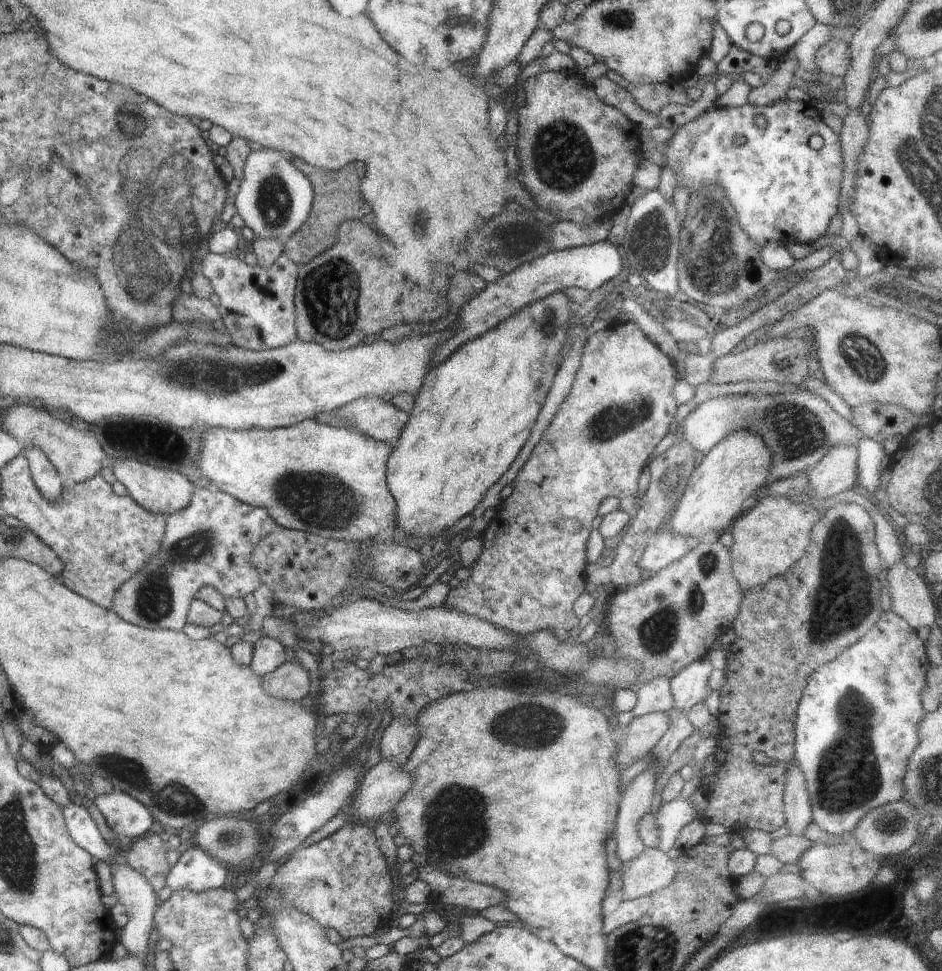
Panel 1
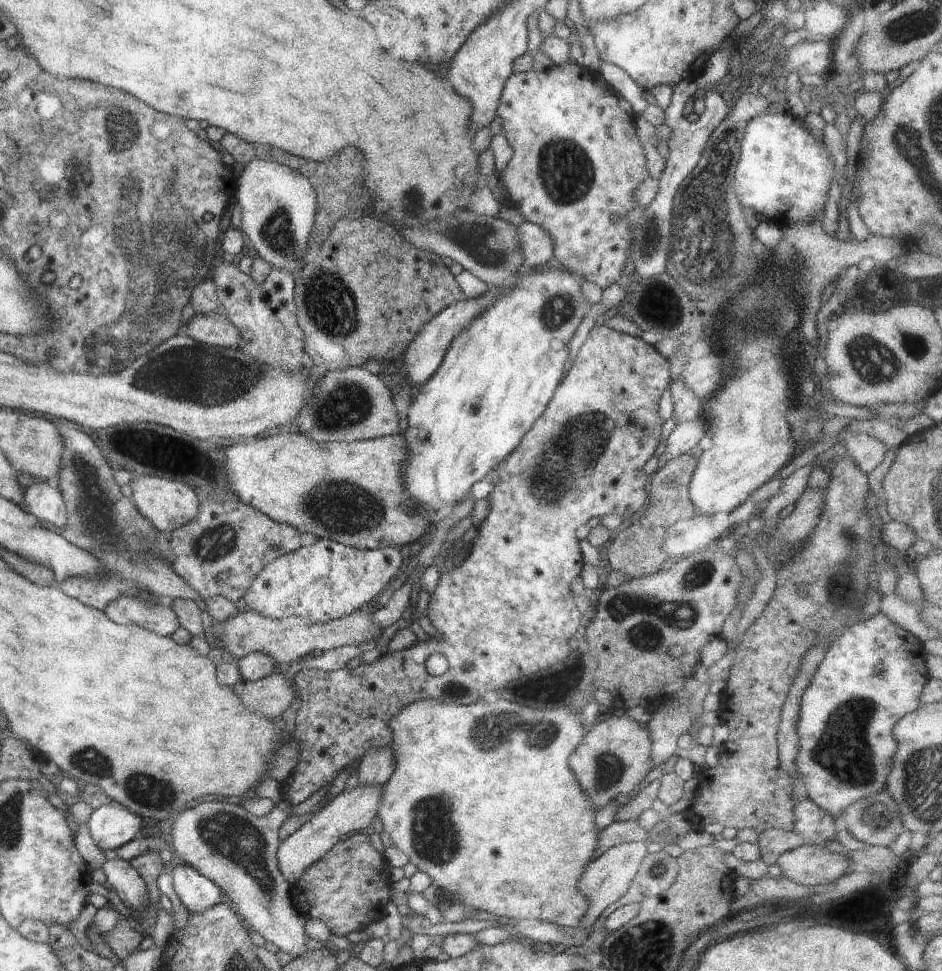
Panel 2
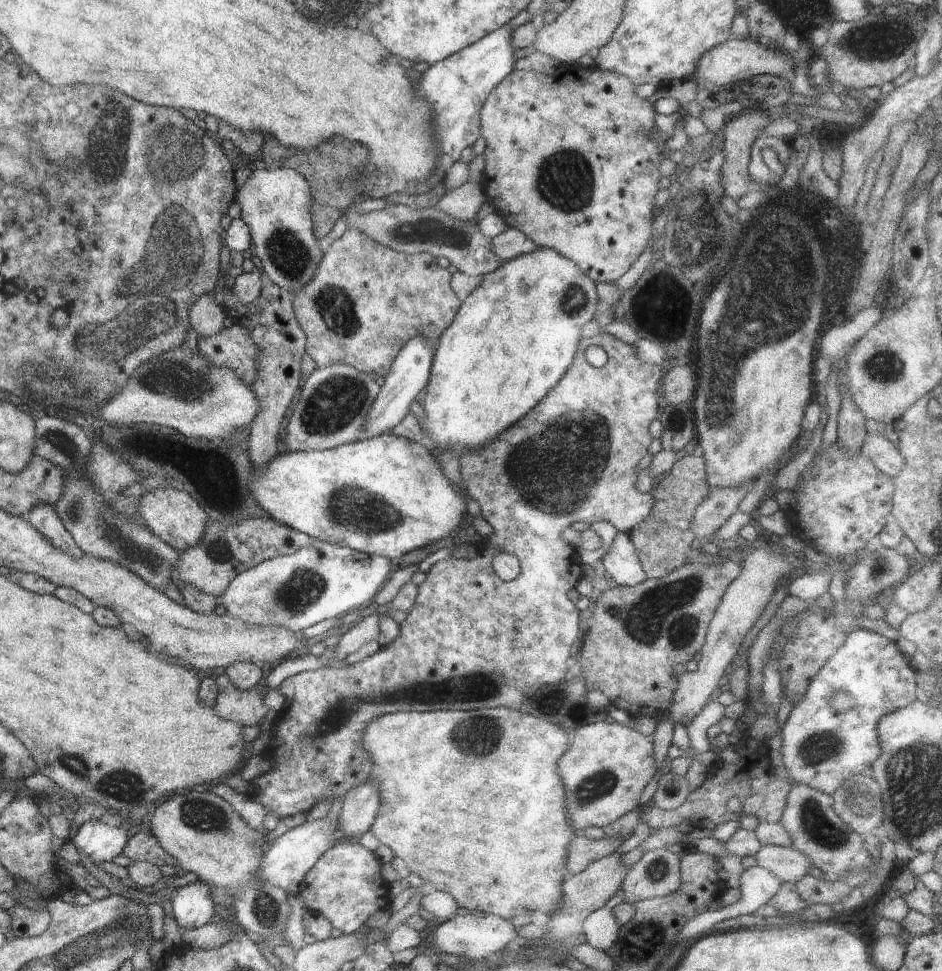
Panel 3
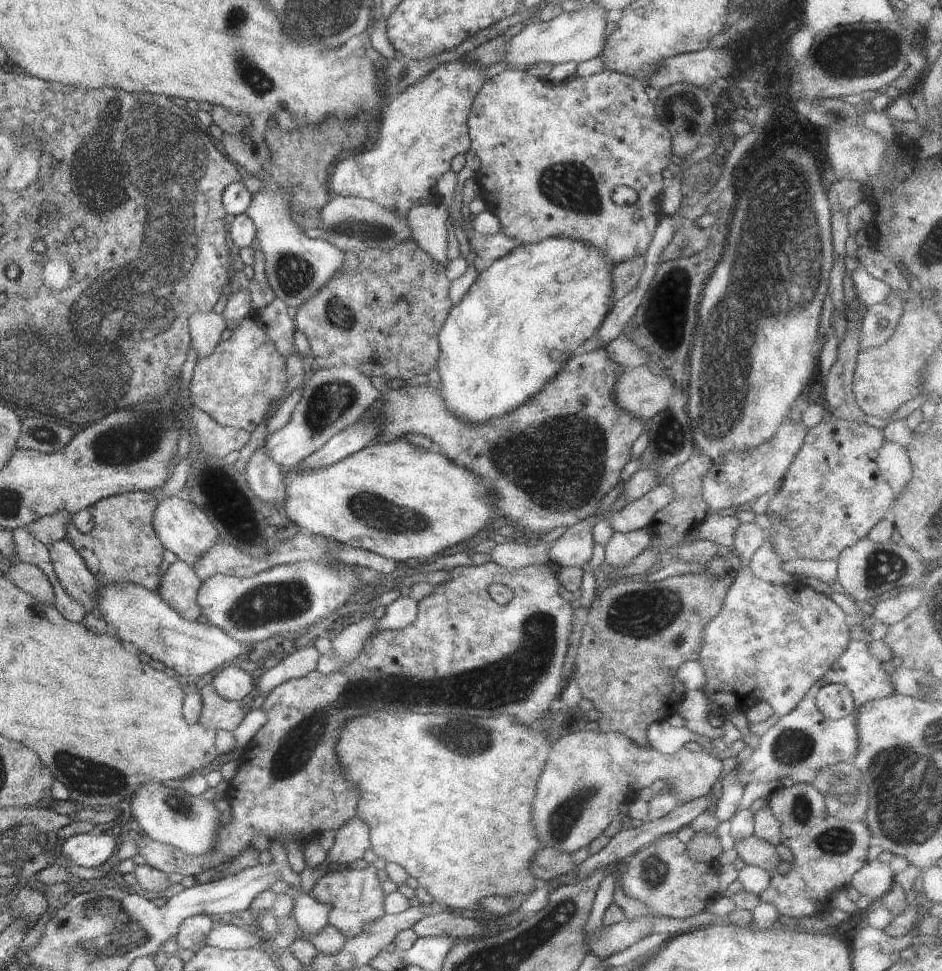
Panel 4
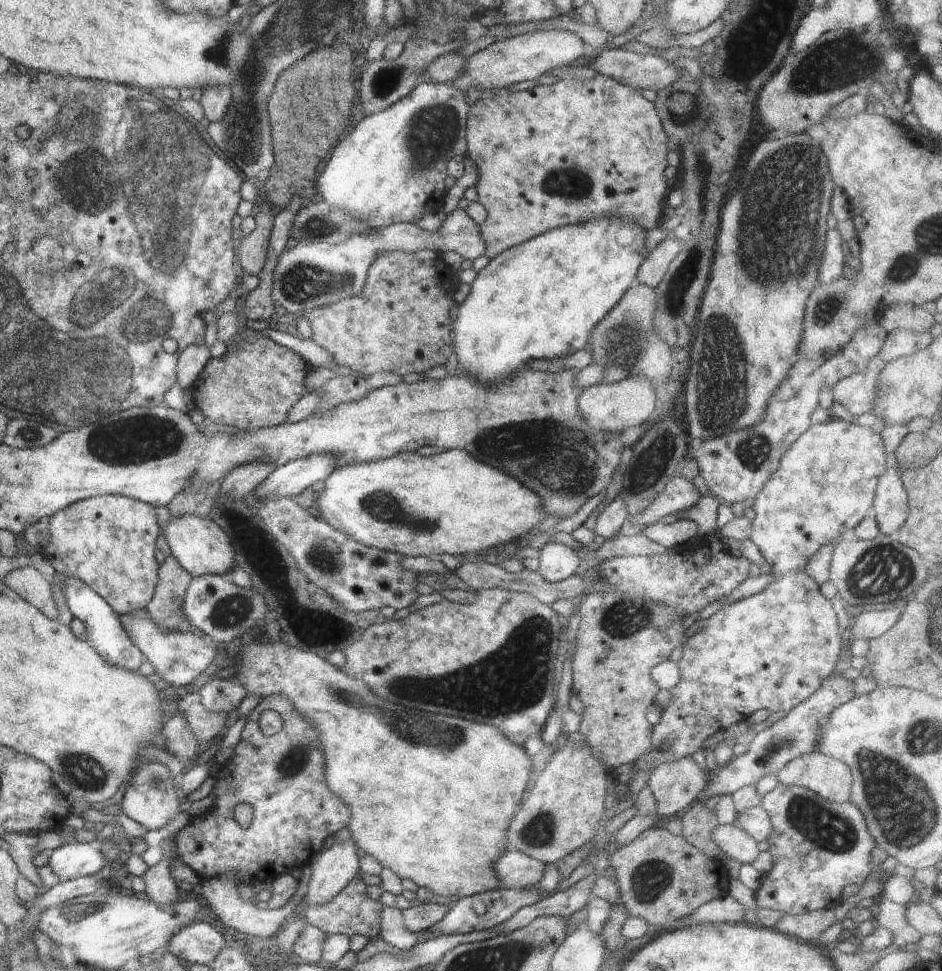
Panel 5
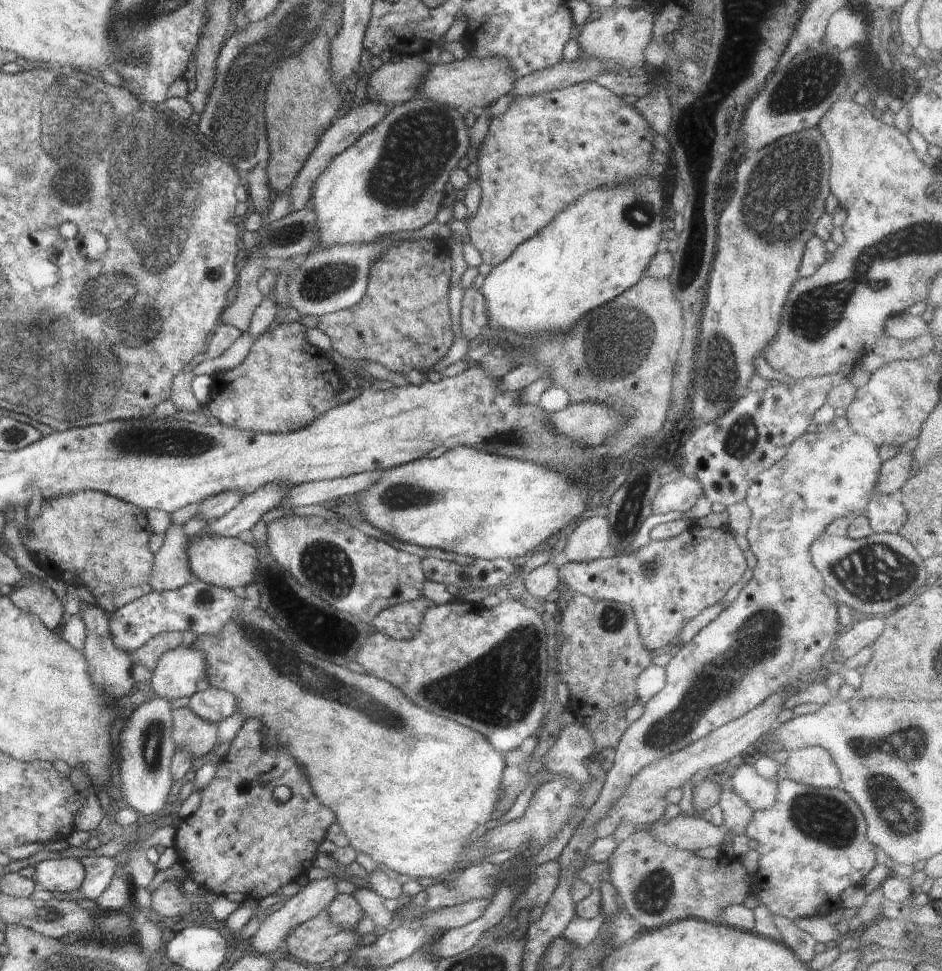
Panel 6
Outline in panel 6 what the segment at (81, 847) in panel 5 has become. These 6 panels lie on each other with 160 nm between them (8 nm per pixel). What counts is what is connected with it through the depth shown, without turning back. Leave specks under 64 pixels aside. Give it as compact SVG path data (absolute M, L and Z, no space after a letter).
M52 858L39 862L35 866L32 879L44 890L60 892L79 891L86 880L86 870L79 859Z

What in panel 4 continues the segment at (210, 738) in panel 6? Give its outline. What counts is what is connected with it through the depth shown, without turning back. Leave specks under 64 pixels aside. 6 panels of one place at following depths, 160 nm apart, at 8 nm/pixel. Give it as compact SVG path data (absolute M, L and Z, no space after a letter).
M211 682L200 688L201 713L199 723L207 729L234 731L248 709L240 701L225 701L213 689Z

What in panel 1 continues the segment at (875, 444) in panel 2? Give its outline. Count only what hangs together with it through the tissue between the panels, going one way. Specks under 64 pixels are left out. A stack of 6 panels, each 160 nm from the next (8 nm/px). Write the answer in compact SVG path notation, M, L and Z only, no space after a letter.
M801 390L793 394L789 392L776 395L765 394L760 398L756 394L708 398L707 401L696 406L679 425L679 438L686 441L699 455L708 452L714 445L717 445L721 440L724 440L729 434L735 433L737 430L748 429L758 433L771 450L771 474L765 481L767 485L776 479L785 479L796 473L808 472L828 454L830 449L840 445L854 445L857 448L857 444L866 438L858 427L854 427L850 421L838 414L826 399L807 390Z

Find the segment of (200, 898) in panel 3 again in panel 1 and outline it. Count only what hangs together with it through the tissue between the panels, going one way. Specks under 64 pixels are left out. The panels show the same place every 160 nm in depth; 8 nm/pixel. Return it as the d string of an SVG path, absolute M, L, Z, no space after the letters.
M196 846L180 855L180 858L169 870L165 886L173 891L188 889L203 893L210 889L222 889L228 885L231 873L222 863L209 857Z

